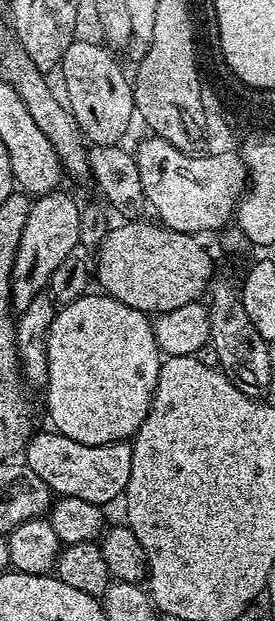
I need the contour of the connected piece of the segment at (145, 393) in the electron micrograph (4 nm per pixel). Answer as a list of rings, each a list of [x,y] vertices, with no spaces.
[[[87,293],[65,304],[55,314],[46,338],[48,373],[44,390],[49,426],[64,437],[72,437],[72,441],[80,441],[80,445],[121,443],[138,432],[144,417],[148,417],[164,358],[158,350],[154,325],[147,312],[132,309],[105,293],[97,294]]]

